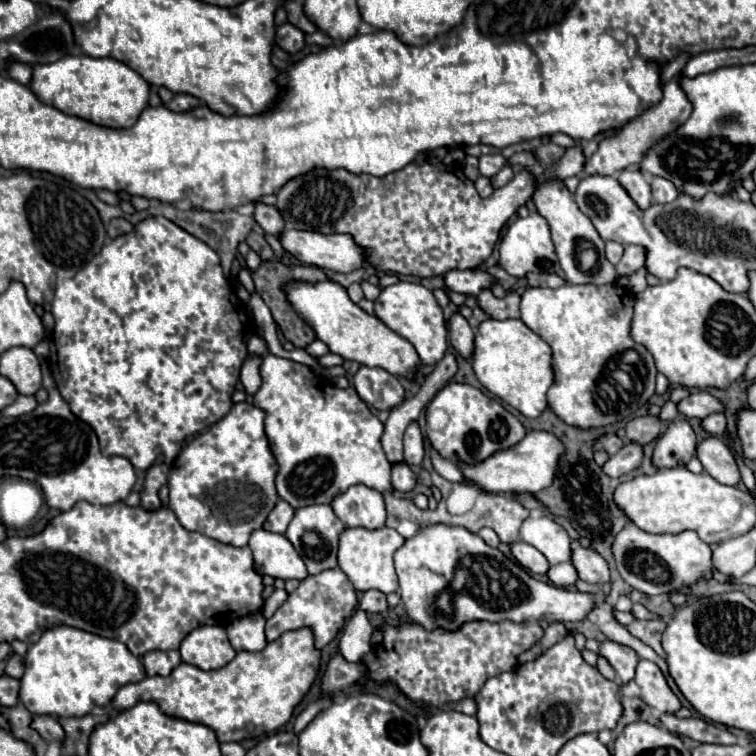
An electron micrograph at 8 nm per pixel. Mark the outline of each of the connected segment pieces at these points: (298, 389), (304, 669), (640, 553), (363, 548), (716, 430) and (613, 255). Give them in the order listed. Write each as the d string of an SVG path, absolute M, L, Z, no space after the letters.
M265 354L261 362L261 388L253 396L253 404L267 412L265 434L275 452L279 474L277 492L293 508L303 508L311 504L331 504L333 498L345 492L353 484L365 484L379 492L395 494L391 486L391 464L381 448L383 424L359 398L353 386L341 390L331 380L313 372L309 366L293 362L289 358L279 358L275 354Z
M301 628L301 630L285 632L281 638L267 644L261 652L245 652L245 650L237 652L237 656L219 670L205 672L197 666L181 662L177 668L173 668L171 676L167 676L167 678L163 678L163 676L149 678L147 676L137 684L127 684L127 686L119 688L119 692L113 696L109 706L115 710L117 708L125 710L125 708L135 706L139 700L141 702L151 700L167 716L209 726L217 734L219 742L241 742L241 740L249 738L249 734L259 738L263 734L269 734L269 732L281 728L291 718L293 708L301 702L301 698L307 694L307 690L311 688L311 684L317 676L319 656L321 656L321 652L313 646L313 634L307 628Z
M629 520L619 536L615 536L611 550L621 578L645 594L689 590L699 580L711 578L711 548L691 530L679 534L649 534Z
M387 526L377 530L347 528L339 540L339 568L347 574L347 578L357 590L361 592L379 590L383 594L391 594L399 588L395 566L393 566L393 554L397 548L403 546L403 542L405 538L397 530Z
M711 414L705 420L701 420L701 424L713 436L721 436L725 432L725 428L727 428L727 420L725 420L723 414Z
M609 240L607 242L607 246L605 246L605 256L607 256L607 260L611 262L611 264L617 264L619 260L621 260L621 256L623 256L623 246L621 244L615 244L613 240Z

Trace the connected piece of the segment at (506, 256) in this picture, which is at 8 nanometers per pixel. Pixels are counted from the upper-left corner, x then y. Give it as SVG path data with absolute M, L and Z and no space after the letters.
M529 212L529 216L525 218L517 218L513 224L509 224L501 246L499 246L499 264L517 278L523 278L527 272L553 272L553 274L561 274L559 268L559 260L551 242L551 234L549 234L549 224L543 216L539 216L539 212Z

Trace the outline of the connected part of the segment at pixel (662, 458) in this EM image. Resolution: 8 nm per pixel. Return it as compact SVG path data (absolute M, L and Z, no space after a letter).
M673 422L665 434L659 436L655 452L653 452L653 464L657 468L675 468L685 466L691 456L695 456L695 432L689 426L689 422Z

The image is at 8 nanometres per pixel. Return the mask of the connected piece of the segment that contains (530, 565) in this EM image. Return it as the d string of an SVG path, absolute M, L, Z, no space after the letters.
M515 542L511 548L513 548L513 556L529 572L533 572L533 574L547 574L549 562L547 562L547 558L537 548L533 548L529 544L523 544L523 542Z

